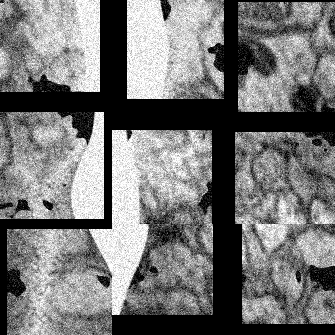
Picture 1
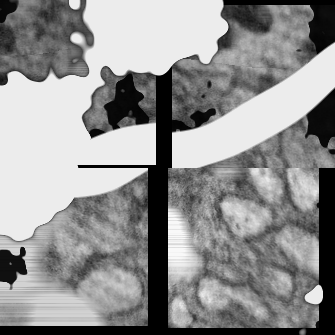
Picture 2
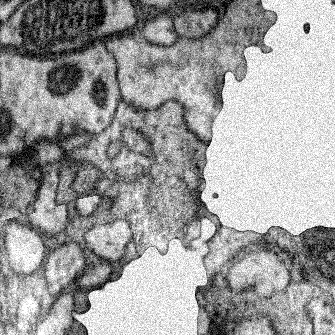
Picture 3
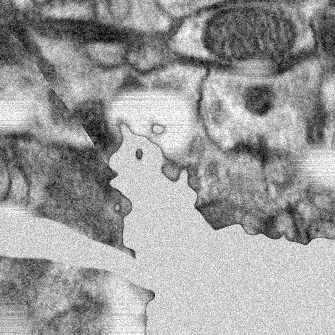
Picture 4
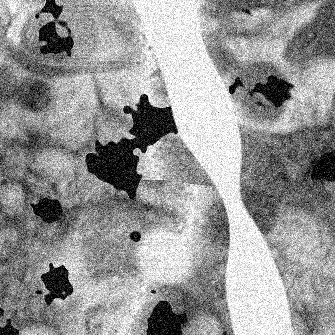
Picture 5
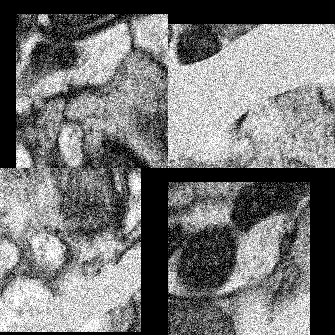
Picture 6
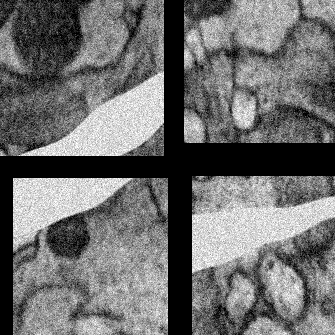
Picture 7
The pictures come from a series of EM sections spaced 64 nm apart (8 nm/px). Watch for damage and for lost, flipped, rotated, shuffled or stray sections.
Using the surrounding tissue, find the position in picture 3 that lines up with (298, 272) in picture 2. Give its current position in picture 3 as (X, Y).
(73, 291)

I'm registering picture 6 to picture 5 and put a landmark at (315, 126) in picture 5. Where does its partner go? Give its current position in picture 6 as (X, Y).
(261, 275)

